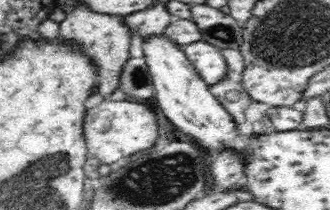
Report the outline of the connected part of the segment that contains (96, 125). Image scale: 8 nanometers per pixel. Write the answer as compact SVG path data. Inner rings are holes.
M126 99L102 101L100 105L88 109L84 115L82 129L88 154L104 165L110 165L122 158L134 157L144 149L151 148L161 135L154 111L146 107L146 104Z

